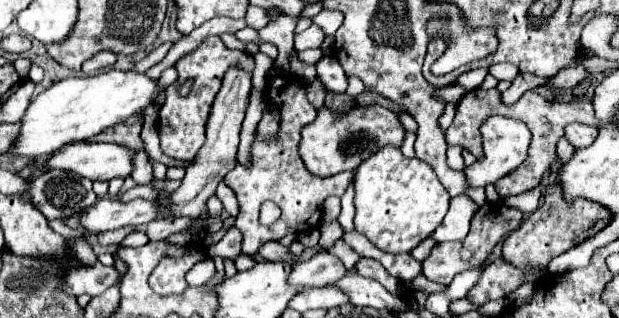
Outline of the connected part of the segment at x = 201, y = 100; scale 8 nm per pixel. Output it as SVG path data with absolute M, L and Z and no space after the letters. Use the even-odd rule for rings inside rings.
M211 36L207 38L197 50L193 50L191 54L183 56L175 68L179 74L179 82L181 78L193 78L193 94L189 94L189 98L181 98L177 94L177 90L169 88L169 94L161 106L159 112L159 136L161 136L161 150L163 154L171 156L171 158L179 158L179 160L191 160L193 158L193 148L201 148L203 146L203 126L209 120L209 112L213 106L213 100L221 88L221 80L223 74L229 66L233 64L241 64L245 66L245 70L253 70L253 58L251 54L241 54L235 50L227 50L221 42L219 36Z

